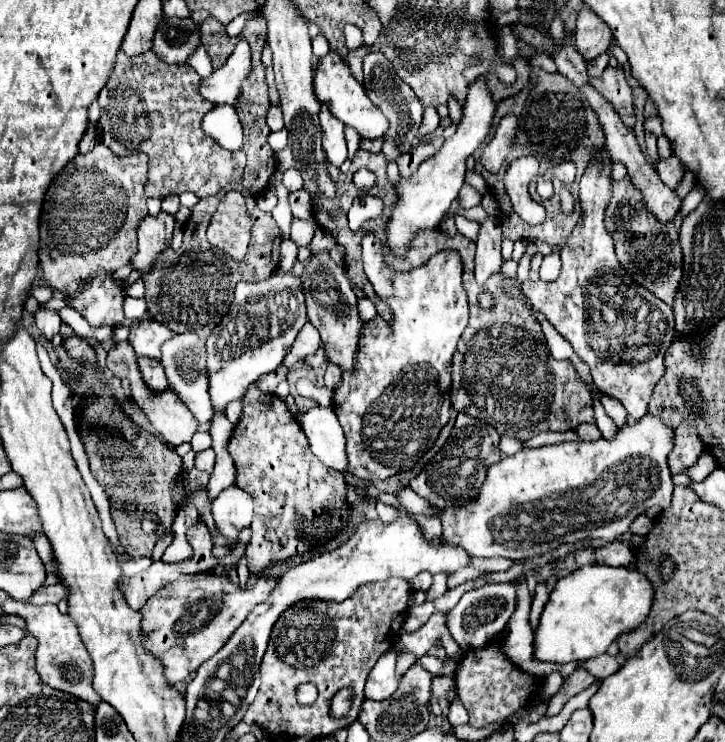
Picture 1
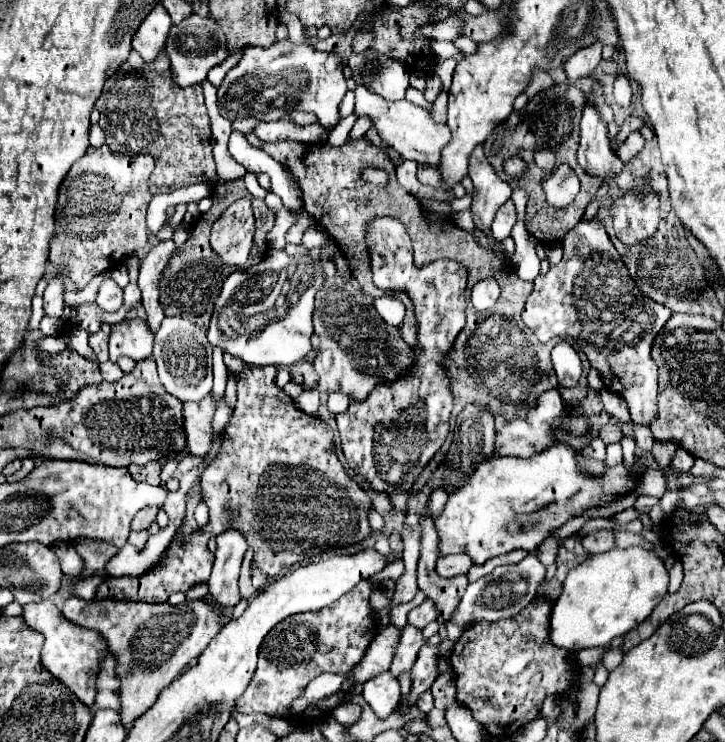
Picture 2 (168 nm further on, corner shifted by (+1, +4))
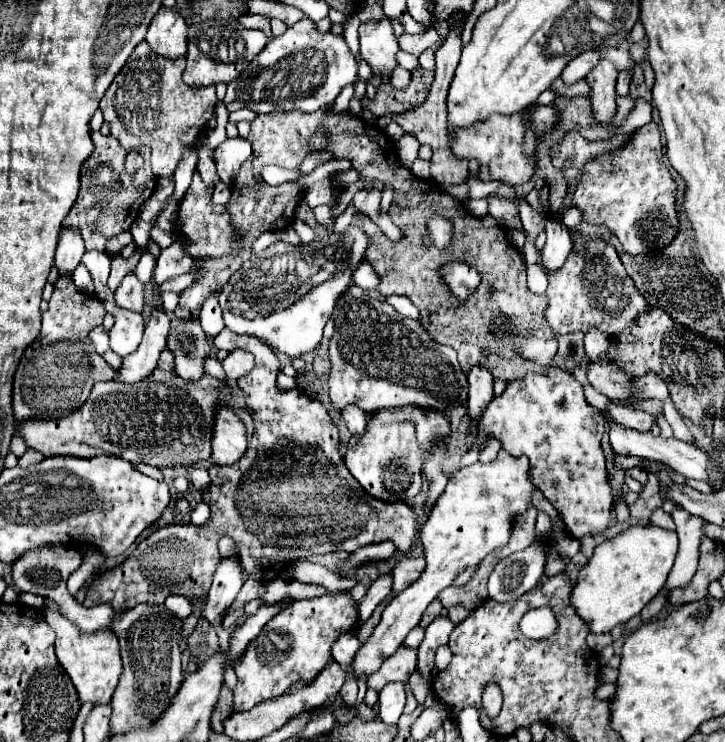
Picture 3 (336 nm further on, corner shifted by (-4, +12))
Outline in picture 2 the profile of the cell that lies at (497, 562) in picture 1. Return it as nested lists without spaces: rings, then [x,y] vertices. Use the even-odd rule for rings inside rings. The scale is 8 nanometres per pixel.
[[[451,554],[451,556],[441,556],[437,560],[435,572],[443,578],[453,578],[459,574],[467,574],[469,566],[471,566],[471,558],[467,554]]]

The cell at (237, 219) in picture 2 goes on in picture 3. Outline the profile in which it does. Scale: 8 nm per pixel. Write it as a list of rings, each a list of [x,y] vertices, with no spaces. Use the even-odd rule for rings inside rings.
[[[194,172],[190,188],[186,192],[186,198],[180,202],[178,232],[180,232],[180,236],[190,238],[192,248],[188,248],[188,254],[192,258],[220,258],[226,254],[236,254],[240,250],[234,240],[236,228],[230,222],[230,214],[226,212],[224,206],[212,204],[213,191],[214,186],[205,186],[201,175]]]

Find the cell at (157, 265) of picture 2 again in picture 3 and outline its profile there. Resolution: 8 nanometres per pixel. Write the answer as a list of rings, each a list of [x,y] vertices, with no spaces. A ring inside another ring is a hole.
[[[154,306],[150,322],[144,328],[144,336],[142,336],[138,350],[124,358],[124,364],[116,372],[114,380],[134,384],[134,382],[144,380],[148,374],[152,374],[160,352],[166,348],[168,330],[170,330],[170,318],[160,306]]]

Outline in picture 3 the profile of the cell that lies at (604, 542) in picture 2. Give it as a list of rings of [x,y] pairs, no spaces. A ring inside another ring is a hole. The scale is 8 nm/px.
[[[548,368],[546,372],[528,372],[524,380],[510,382],[504,394],[488,404],[480,422],[480,432],[492,434],[506,452],[516,456],[526,454],[530,458],[530,472],[534,472],[536,488],[554,504],[566,528],[570,526],[570,534],[574,538],[602,534],[610,528],[612,488],[608,482],[606,458],[600,448],[600,440],[604,434],[604,414],[586,402],[584,390],[572,374],[558,368]]]

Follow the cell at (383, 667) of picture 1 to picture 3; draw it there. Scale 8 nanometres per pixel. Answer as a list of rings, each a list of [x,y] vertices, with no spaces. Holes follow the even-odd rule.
[[[388,682],[380,690],[380,712],[378,716],[386,724],[396,724],[406,704],[406,686],[402,682]]]

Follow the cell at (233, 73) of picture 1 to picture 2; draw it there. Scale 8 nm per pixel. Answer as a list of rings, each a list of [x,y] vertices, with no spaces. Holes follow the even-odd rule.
[[[291,40],[273,42],[269,48],[247,48],[241,62],[227,72],[227,78],[217,90],[217,104],[219,112],[227,120],[241,120],[241,118],[257,118],[263,122],[281,120],[291,114],[291,110],[305,110],[313,112],[319,118],[319,124],[333,130],[339,122],[339,102],[347,94],[347,80],[343,76],[341,56],[335,52],[319,52],[307,44],[293,44]]]

